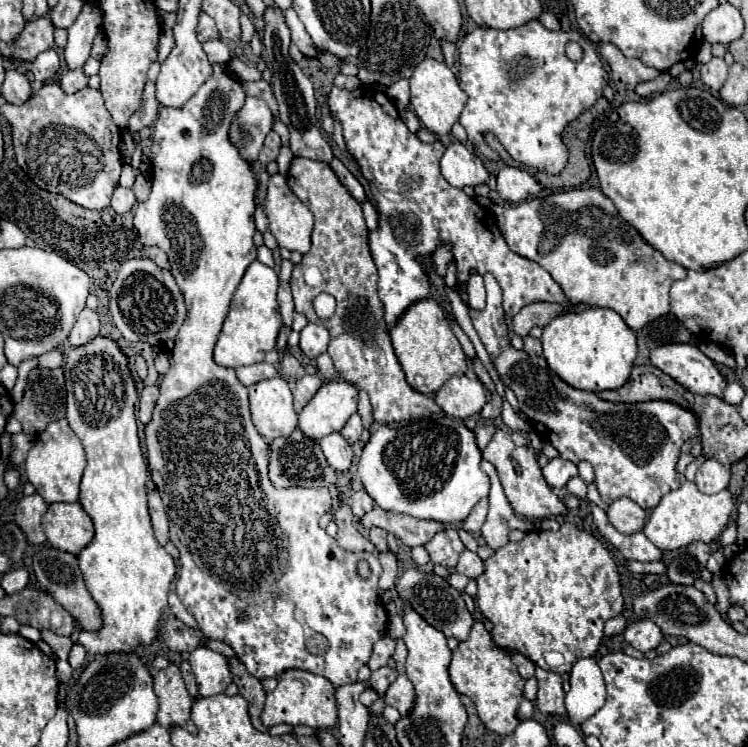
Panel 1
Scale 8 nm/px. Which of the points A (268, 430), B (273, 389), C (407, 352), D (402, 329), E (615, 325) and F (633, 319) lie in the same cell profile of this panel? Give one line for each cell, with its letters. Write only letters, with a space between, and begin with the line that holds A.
A B
C D
E
F

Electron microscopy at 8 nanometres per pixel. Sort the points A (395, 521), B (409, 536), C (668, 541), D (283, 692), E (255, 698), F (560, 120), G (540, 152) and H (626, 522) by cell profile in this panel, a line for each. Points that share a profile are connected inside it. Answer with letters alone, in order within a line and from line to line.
A B
C
D
E
F G
H

